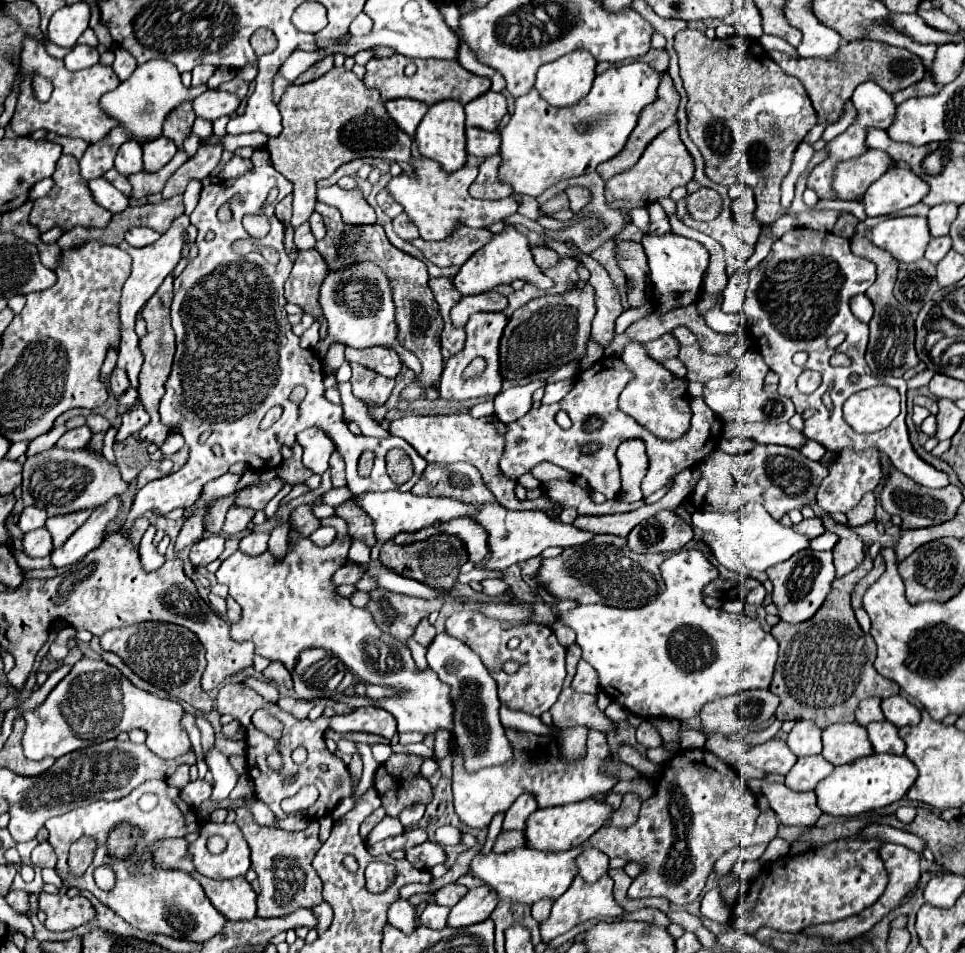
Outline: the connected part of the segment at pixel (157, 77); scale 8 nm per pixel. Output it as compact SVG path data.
M163 58L157 60L149 60L145 64L139 64L135 68L135 72L121 82L115 90L107 92L101 98L101 108L115 118L117 122L121 122L121 126L125 126L129 132L133 132L135 136L145 136L145 138L159 138L161 136L161 126L167 118L167 114L181 104L183 100L193 100L197 98L203 90L207 90L207 86L199 86L199 88L185 88L181 84L179 78L179 70L169 64Z

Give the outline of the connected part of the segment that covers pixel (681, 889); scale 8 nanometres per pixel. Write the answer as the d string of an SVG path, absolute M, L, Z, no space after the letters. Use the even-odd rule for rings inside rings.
M681 750L673 760L663 764L663 774L657 778L657 794L643 802L639 820L631 828L616 828L607 824L589 838L589 844L607 856L619 856L645 866L645 870L631 882L627 898L661 896L671 904L683 906L699 896L717 858L731 848L749 842L757 816L759 810L753 792L729 764L721 762L707 750Z

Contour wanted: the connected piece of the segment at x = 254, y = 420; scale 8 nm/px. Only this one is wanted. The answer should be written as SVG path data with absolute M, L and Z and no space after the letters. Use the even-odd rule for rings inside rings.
M255 150L251 162L253 168L241 178L233 182L205 186L201 190L199 204L191 214L191 224L195 224L199 230L199 256L189 262L181 276L175 278L171 326L177 336L177 352L173 372L167 380L167 392L159 408L161 420L165 424L179 424L179 432L191 448L191 456L179 472L153 480L137 492L125 526L135 522L135 518L139 518L141 514L151 512L153 508L157 508L159 514L165 516L173 508L187 508L195 504L205 484L223 476L235 462L245 462L255 470L277 468L283 460L279 452L281 446L285 444L291 448L297 442L297 434L309 426L323 428L325 434L335 442L335 448L347 464L347 486L353 494L397 488L397 484L389 478L385 470L385 454L391 448L403 448L413 462L413 476L399 486L403 492L409 492L415 486L427 466L427 462L401 438L353 436L343 422L341 406L331 404L321 396L325 390L323 364L315 352L303 350L299 346L299 338L291 332L291 324L287 322L285 312L283 284L291 274L293 262L283 246L285 226L275 218L273 212L275 204L291 194L293 184L273 170L267 150ZM271 188L277 188L279 194L275 202L269 204L267 196ZM225 202L233 212L233 218L229 222L221 222L217 218L217 210ZM245 214L267 214L271 222L269 234L261 240L249 236L241 226L241 218ZM209 230L215 234L211 242L205 240L205 234ZM241 238L251 240L253 244L275 248L281 254L281 260L273 266L265 262L261 254L235 254L233 242ZM297 384L303 384L307 394L303 402L293 404L289 402L289 394ZM273 406L281 406L283 414L271 428L261 430L259 424L267 410ZM331 412L333 424L329 424ZM243 422L255 430L243 430ZM203 434L207 434L205 440L201 440ZM215 444L223 448L223 456L213 454ZM363 450L375 452L373 472L367 478L359 476L357 472L357 462Z

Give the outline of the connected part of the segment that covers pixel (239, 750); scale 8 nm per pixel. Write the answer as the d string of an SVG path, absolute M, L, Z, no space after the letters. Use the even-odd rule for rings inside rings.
M217 740L217 746L219 746L219 750L225 752L227 756L231 756L231 754L245 754L245 742L243 742L243 740L237 740L237 742Z

